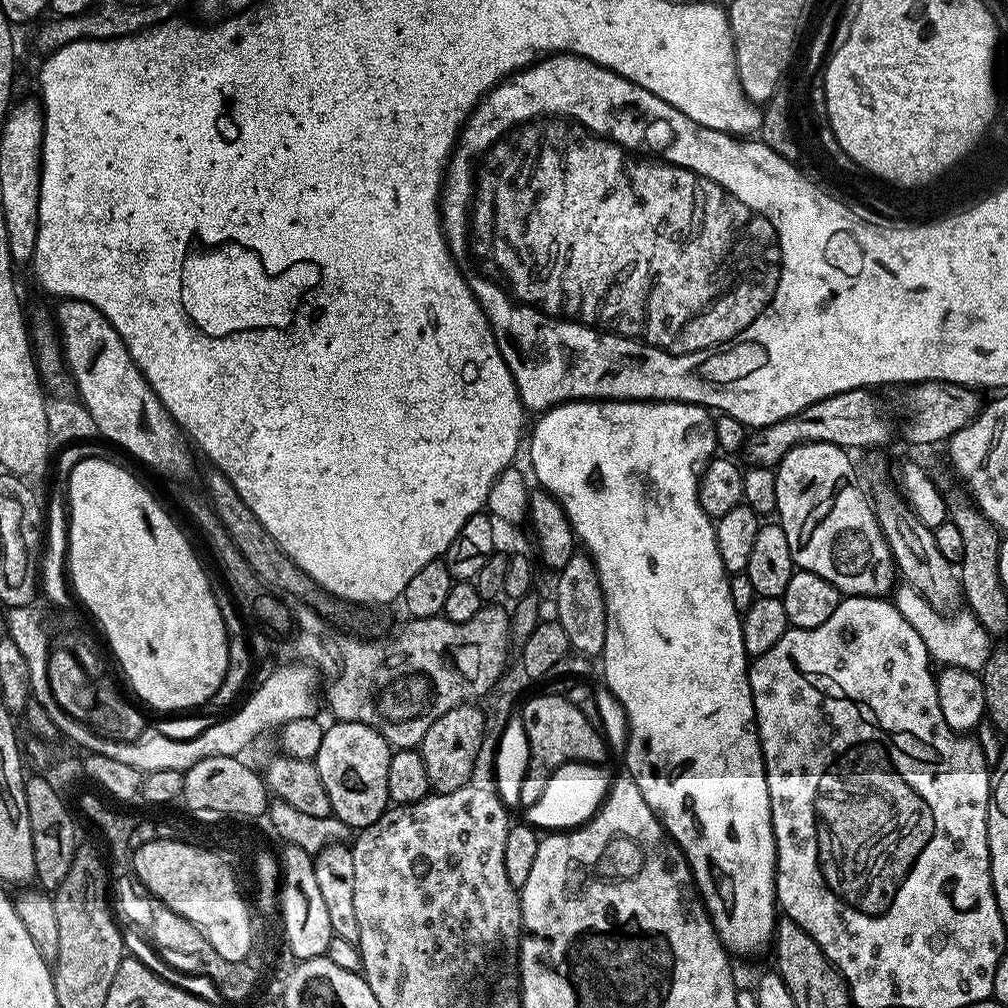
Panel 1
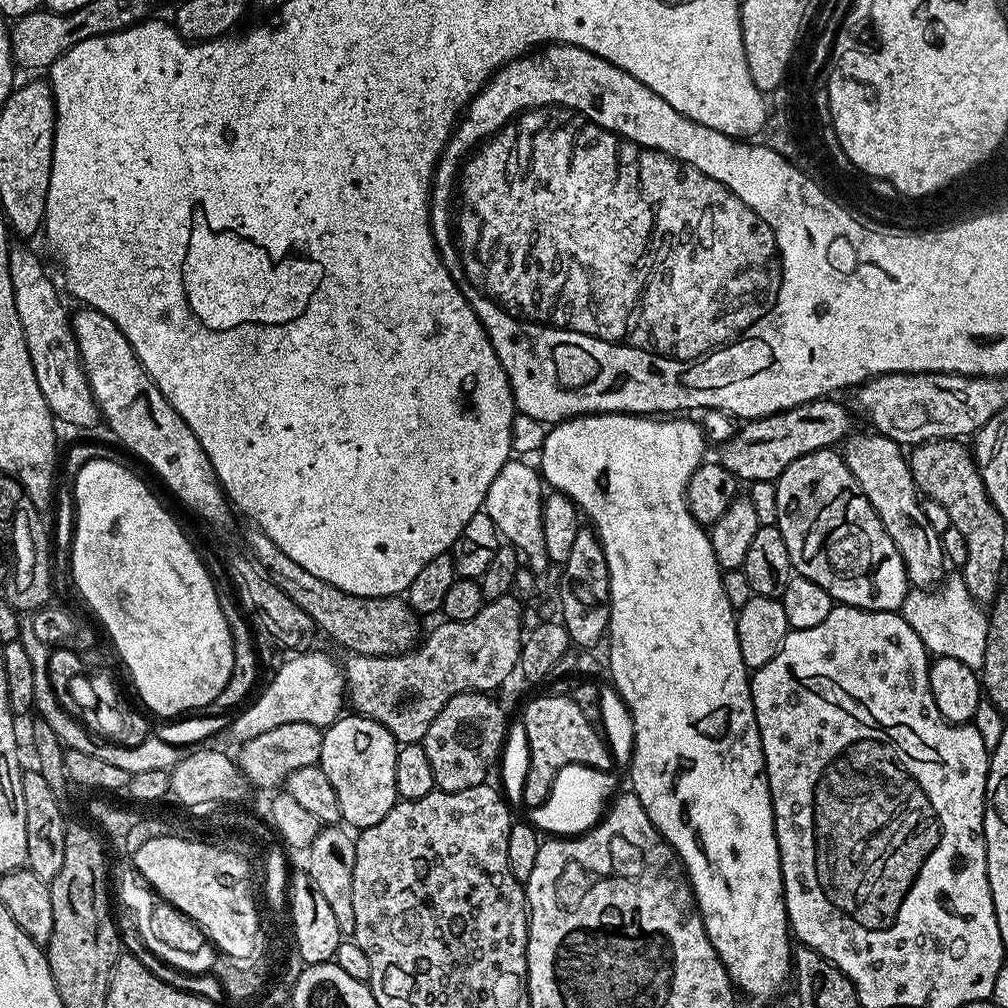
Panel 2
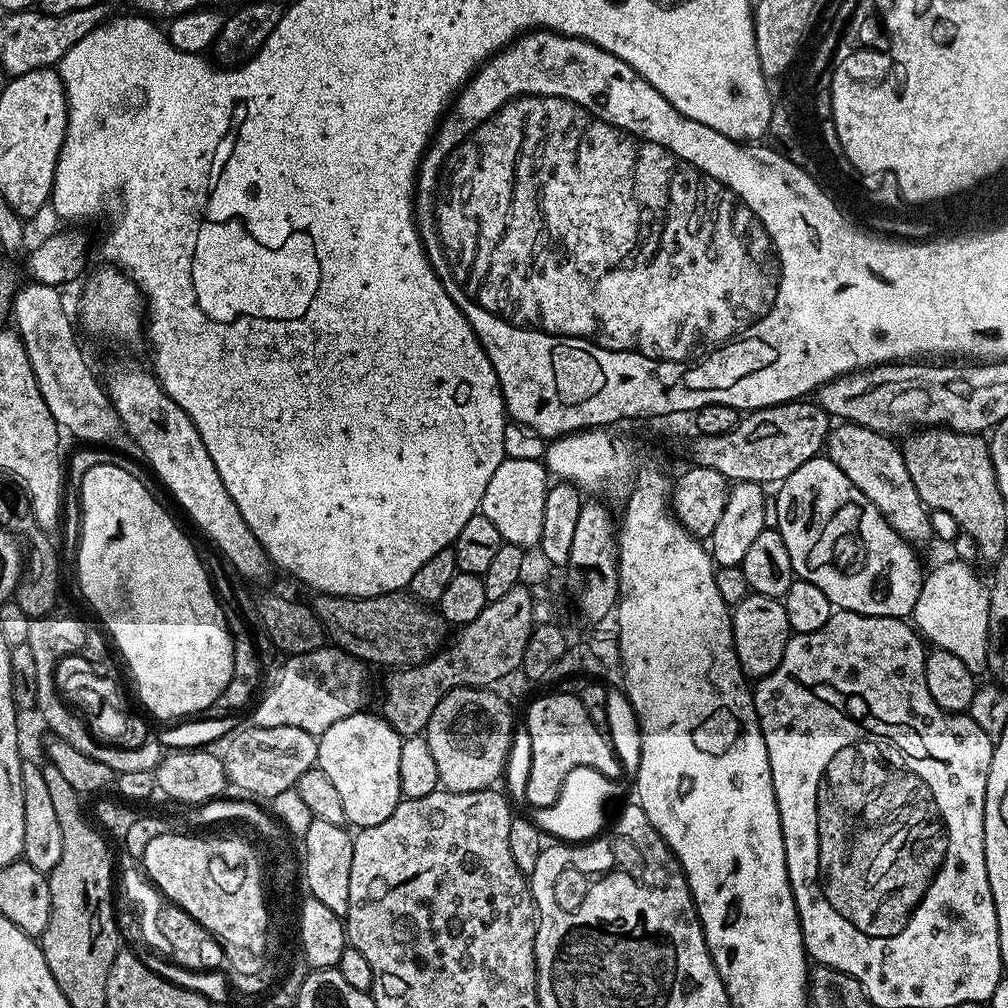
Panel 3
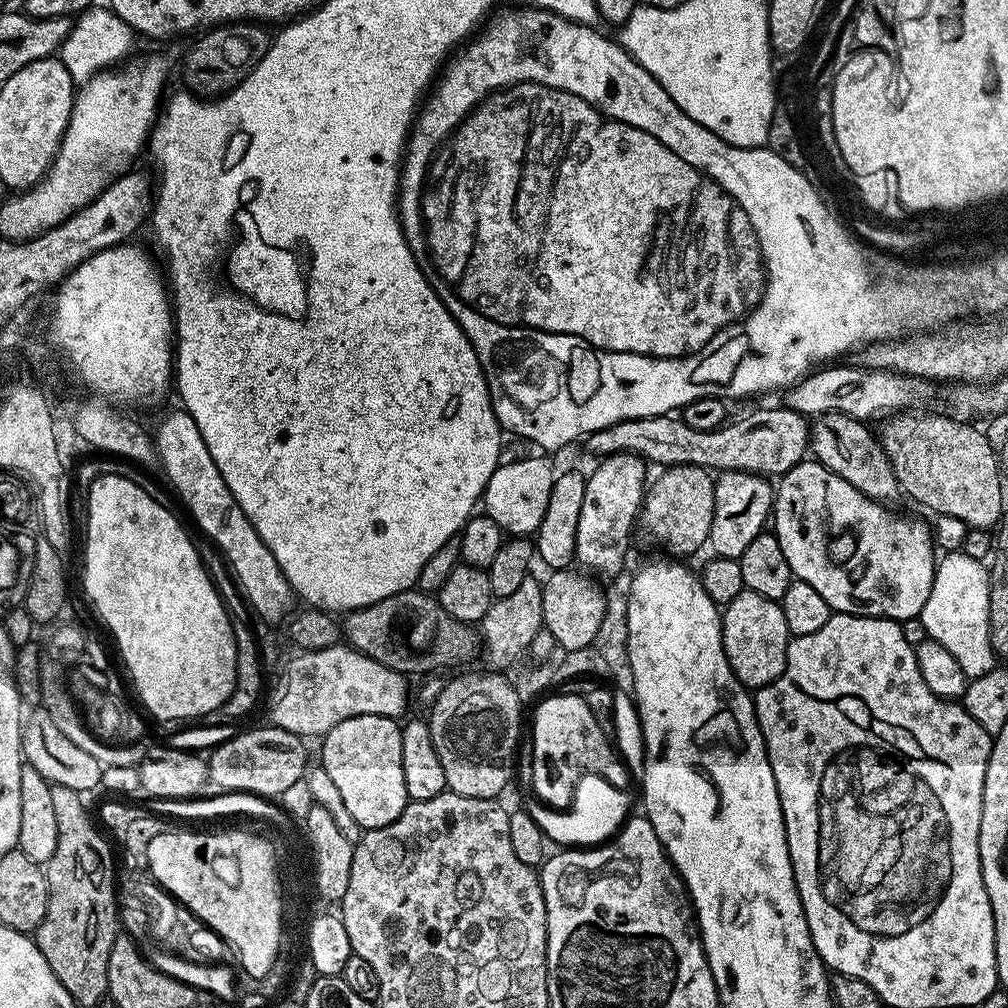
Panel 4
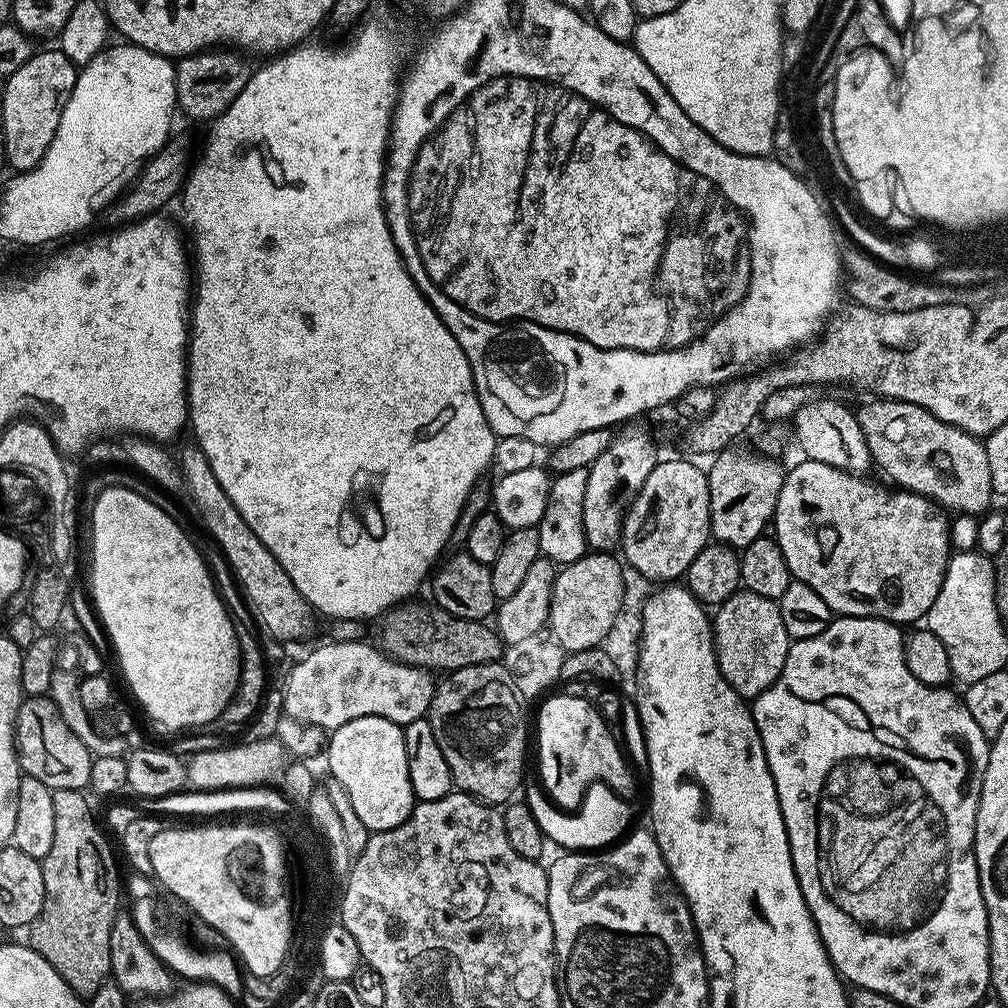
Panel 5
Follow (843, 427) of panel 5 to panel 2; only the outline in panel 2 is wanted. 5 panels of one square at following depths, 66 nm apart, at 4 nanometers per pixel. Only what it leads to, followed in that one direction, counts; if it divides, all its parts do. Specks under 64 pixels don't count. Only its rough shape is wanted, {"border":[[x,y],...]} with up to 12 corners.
{"border":[[843,441],[844,464],[902,554],[909,585],[945,575],[905,449]]}

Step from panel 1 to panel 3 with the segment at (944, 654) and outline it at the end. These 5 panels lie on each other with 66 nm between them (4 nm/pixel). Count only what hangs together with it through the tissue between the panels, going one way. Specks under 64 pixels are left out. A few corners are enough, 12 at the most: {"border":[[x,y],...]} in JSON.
{"border":[[971,563],[923,577],[910,617],[929,645],[987,669],[988,594]]}

